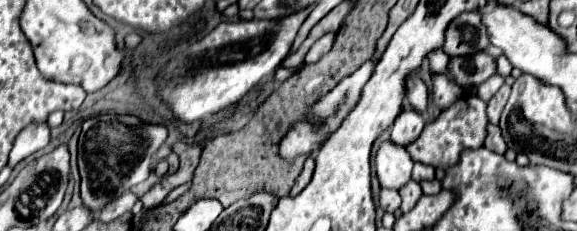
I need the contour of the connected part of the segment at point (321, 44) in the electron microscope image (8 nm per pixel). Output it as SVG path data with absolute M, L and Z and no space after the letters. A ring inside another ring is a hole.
M331 32L326 34L324 37L320 38L308 51L305 57L305 63L315 63L319 61L325 54L327 54L335 41L336 32Z

